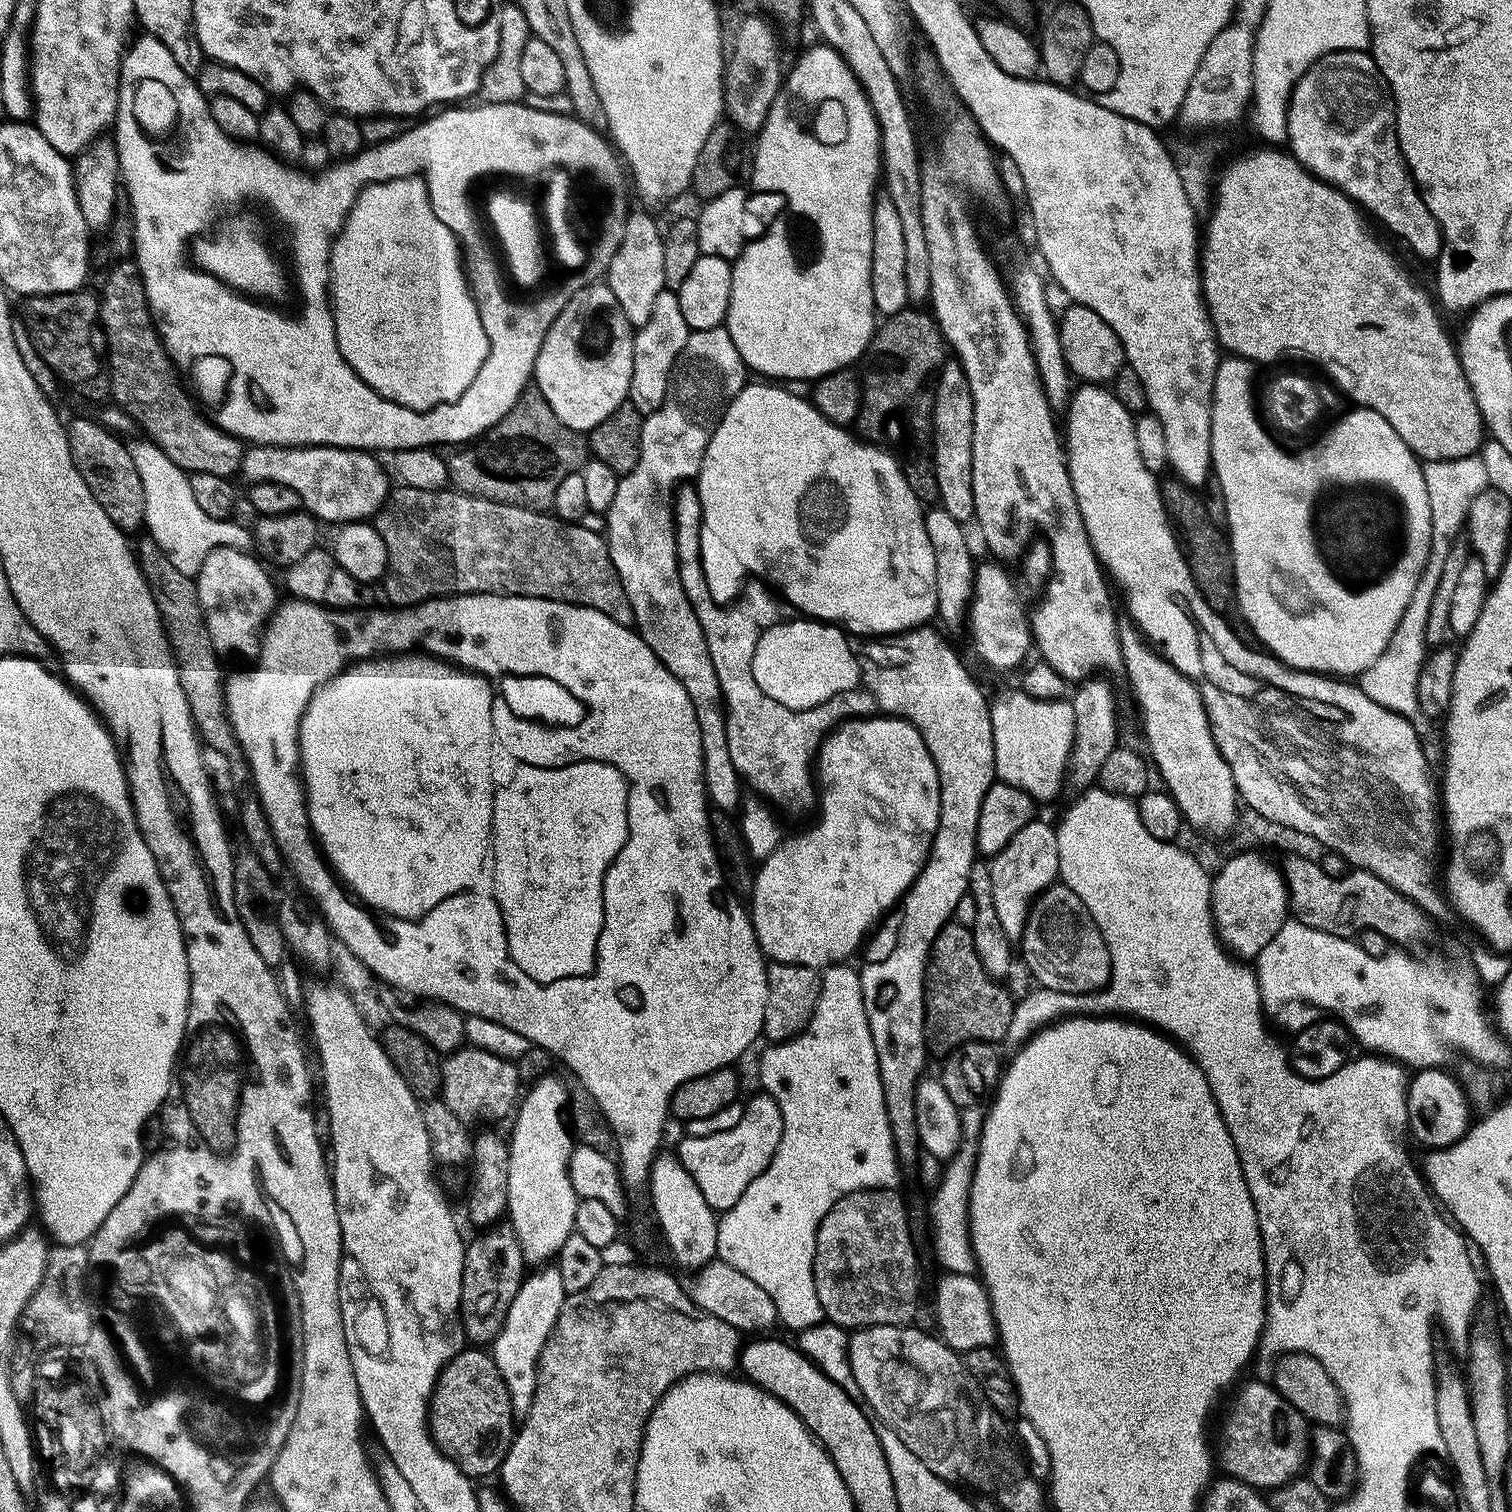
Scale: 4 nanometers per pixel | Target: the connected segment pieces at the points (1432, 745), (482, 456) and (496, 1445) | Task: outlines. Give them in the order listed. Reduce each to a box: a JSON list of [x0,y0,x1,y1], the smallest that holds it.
[[1358,455,1490,770],[447,386,590,510],[430,1350,518,1478]]

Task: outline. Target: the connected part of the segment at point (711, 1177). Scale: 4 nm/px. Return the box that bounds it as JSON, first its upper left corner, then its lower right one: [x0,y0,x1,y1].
[678,1094,784,1214]

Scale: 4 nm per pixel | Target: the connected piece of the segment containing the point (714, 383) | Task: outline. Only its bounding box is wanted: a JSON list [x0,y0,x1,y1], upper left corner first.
[606,327,750,814]

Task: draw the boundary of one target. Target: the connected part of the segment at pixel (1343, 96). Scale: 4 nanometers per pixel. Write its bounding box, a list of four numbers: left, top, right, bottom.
[1286,52,1444,262]

